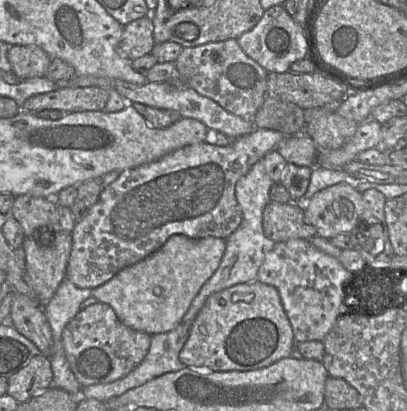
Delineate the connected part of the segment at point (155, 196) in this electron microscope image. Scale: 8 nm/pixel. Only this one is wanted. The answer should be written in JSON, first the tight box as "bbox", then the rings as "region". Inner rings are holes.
{"bbox":[66,128,287,288],"region":[[[255,128],[228,146],[206,141],[187,145],[162,158],[119,172],[118,178],[101,191],[98,201],[75,223],[71,232],[72,249],[66,278],[80,288],[95,288],[111,279],[118,271],[147,257],[175,234],[190,238],[217,237],[226,239],[242,221],[242,209],[235,197],[237,181],[250,168],[287,138],[278,131]]]}

